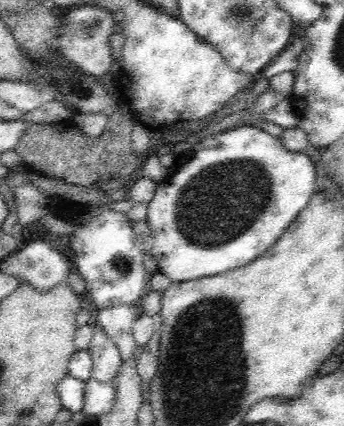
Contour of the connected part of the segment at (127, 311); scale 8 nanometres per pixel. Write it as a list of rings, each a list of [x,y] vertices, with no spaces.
[[[116,305],[107,309],[99,309],[96,324],[116,343],[122,361],[129,360],[136,349],[136,341],[132,334],[132,326],[136,320],[136,312],[132,305]]]

